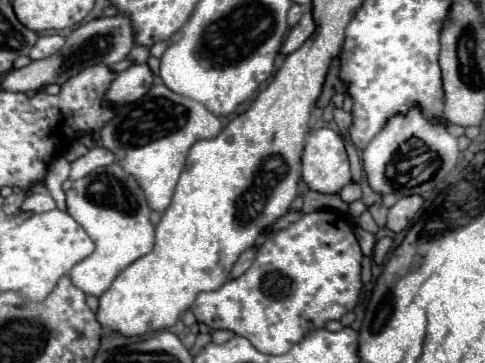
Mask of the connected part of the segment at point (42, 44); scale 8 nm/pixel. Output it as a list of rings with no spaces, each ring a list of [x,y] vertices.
[[[41,35],[37,39],[37,43],[33,45],[29,57],[31,59],[45,59],[45,57],[57,53],[63,47],[63,43],[65,43],[65,39],[61,35]]]

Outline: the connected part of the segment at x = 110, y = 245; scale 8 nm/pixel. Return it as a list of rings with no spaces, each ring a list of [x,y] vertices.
[[[119,163],[95,169],[91,175],[77,179],[73,189],[67,193],[67,213],[89,233],[95,243],[93,255],[79,261],[69,277],[71,281],[89,295],[105,293],[113,279],[133,261],[147,255],[153,249],[153,225],[149,221],[149,205],[143,189],[135,177],[125,173]]]

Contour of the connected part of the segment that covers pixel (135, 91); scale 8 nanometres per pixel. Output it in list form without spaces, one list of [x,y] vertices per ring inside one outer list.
[[[135,63],[117,75],[105,97],[107,101],[113,101],[117,105],[131,103],[141,99],[151,89],[151,85],[153,85],[153,71],[149,69],[149,65]]]

